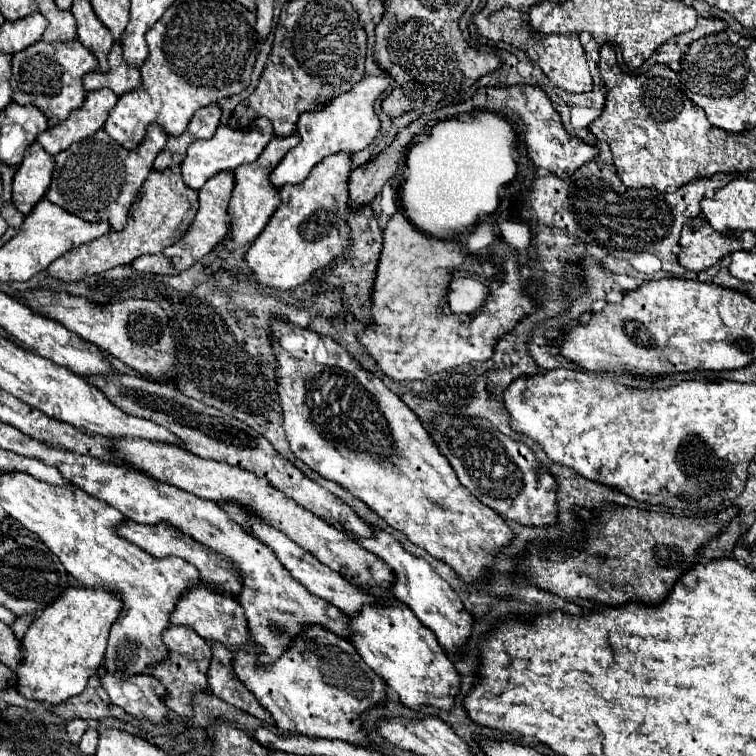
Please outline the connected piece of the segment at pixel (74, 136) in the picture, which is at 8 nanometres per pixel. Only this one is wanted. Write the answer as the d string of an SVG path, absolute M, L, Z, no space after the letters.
M106 88L98 92L90 92L84 100L84 106L70 112L70 116L62 124L52 126L46 132L38 134L40 146L50 156L56 156L58 152L70 148L70 144L92 136L104 126L110 108L116 106L116 100L118 98L114 96L114 92Z

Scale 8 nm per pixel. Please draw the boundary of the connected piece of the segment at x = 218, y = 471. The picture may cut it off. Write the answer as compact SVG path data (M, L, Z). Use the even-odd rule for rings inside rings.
M118 440L118 448L122 448L122 456L130 460L130 464L138 464L142 472L148 476L172 484L176 488L182 488L186 492L192 492L206 500L230 500L244 504L252 514L262 518L266 524L274 526L282 534L286 534L290 540L294 540L298 546L308 550L312 556L316 556L322 564L330 566L332 570L340 572L348 582L352 584L368 584L368 586L382 586L390 588L392 572L378 560L376 556L370 556L364 548L358 548L350 536L346 536L342 530L334 528L326 520L310 514L302 506L298 506L294 500L286 498L286 494L278 492L266 478L254 476L254 472L242 472L242 468L234 468L228 464L218 464L214 460L204 460L194 456L192 452L186 452L182 448L166 448L166 444L146 444L144 440Z

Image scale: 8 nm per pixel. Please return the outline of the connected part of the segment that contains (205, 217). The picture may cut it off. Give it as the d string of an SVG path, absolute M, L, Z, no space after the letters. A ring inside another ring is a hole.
M220 172L218 176L212 176L198 192L200 196L200 208L196 212L194 222L190 224L190 230L186 232L186 236L182 236L182 240L178 240L176 244L164 248L164 252L154 254L154 256L142 256L142 260L134 260L134 264L130 264L134 270L144 272L144 274L168 274L168 276L176 276L184 270L188 270L190 266L194 266L198 260L202 260L210 248L214 248L220 240L226 238L228 232L228 202L230 202L230 194L232 194L232 172Z

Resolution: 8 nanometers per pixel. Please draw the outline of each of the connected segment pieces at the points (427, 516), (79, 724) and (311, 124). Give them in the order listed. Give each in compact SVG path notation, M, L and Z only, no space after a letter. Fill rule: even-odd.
M274 322L272 324L272 338L276 340L274 352L276 352L276 358L278 358L278 396L280 404L282 404L282 410L284 410L284 432L286 432L286 438L290 442L290 448L298 456L298 460L302 460L304 464L308 464L310 468L314 468L316 472L320 472L320 476L324 476L328 480L334 480L340 486L348 488L356 498L364 500L378 516L382 516L392 528L396 528L402 534L406 534L416 546L424 548L428 554L432 554L432 556L436 556L440 560L446 560L446 564L450 564L466 582L478 582L480 578L484 578L484 572L492 564L492 560L494 560L496 552L500 550L500 546L508 544L508 540L514 534L506 526L506 522L504 522L502 516L498 516L492 508L488 508L486 504L482 504L468 488L464 488L460 484L454 468L450 466L450 462L446 462L446 456L440 454L440 450L436 448L432 436L422 426L420 418L410 408L406 408L406 404L394 392L390 392L378 376L374 376L372 372L360 368L360 364L356 364L350 358L350 354L340 344L336 344L334 340L330 340L328 336L320 336L320 334L316 334L312 330L294 328L294 326L286 324L286 322Z
M72 720L70 724L66 724L66 736L68 736L68 740L72 744L78 744L80 738L82 738L82 734L88 730L88 726L90 726L90 722L86 722L86 720Z
M366 76L362 78L350 92L336 96L330 100L330 104L324 104L320 110L306 112L298 120L296 132L300 134L300 144L292 148L284 160L272 170L270 182L276 188L282 188L284 184L298 184L308 178L310 170L326 156L336 154L336 152L360 152L372 140L376 138L380 130L380 120L374 114L374 100L388 88L388 76Z

